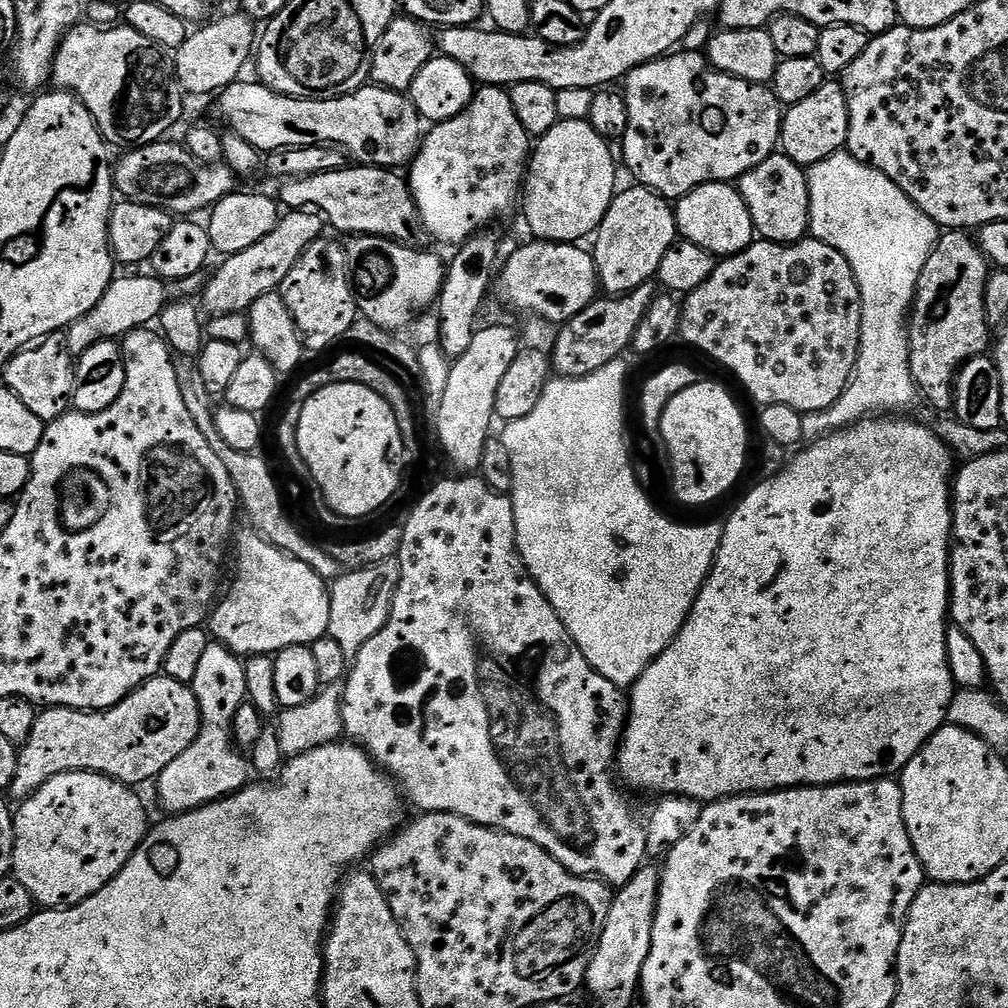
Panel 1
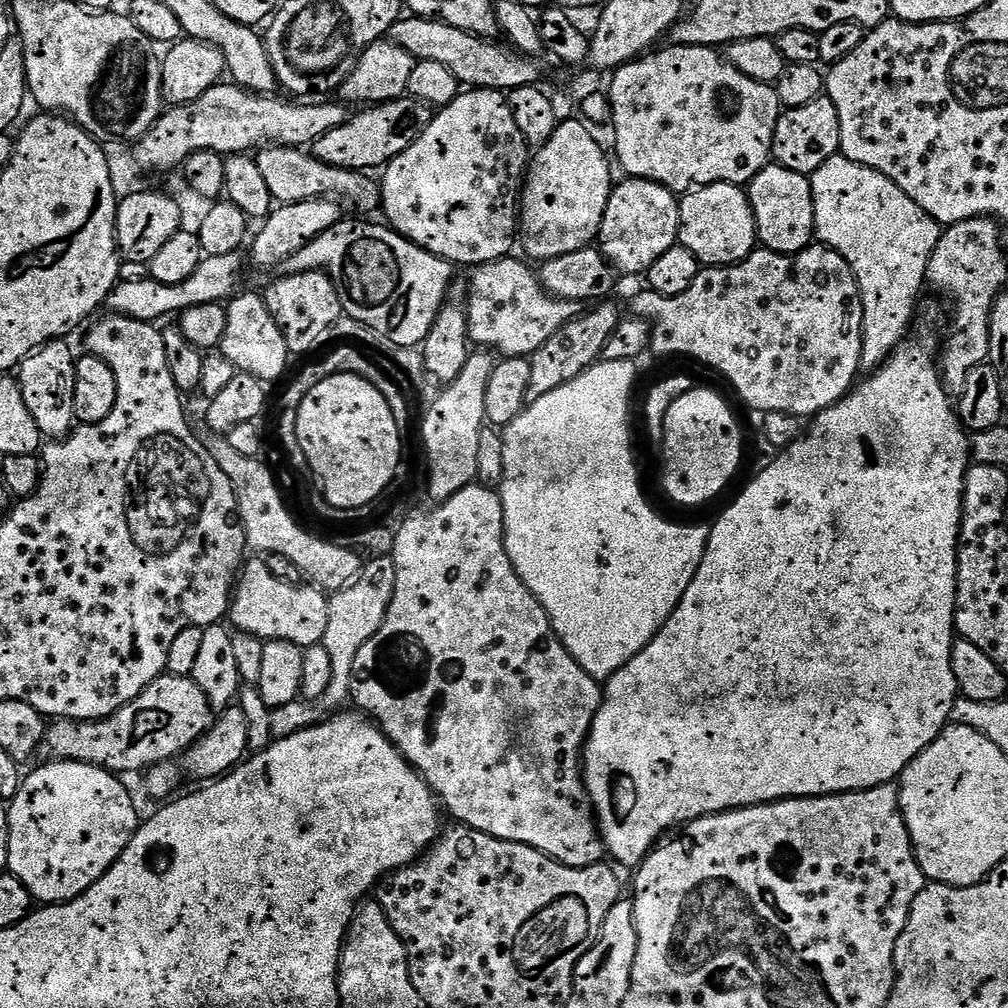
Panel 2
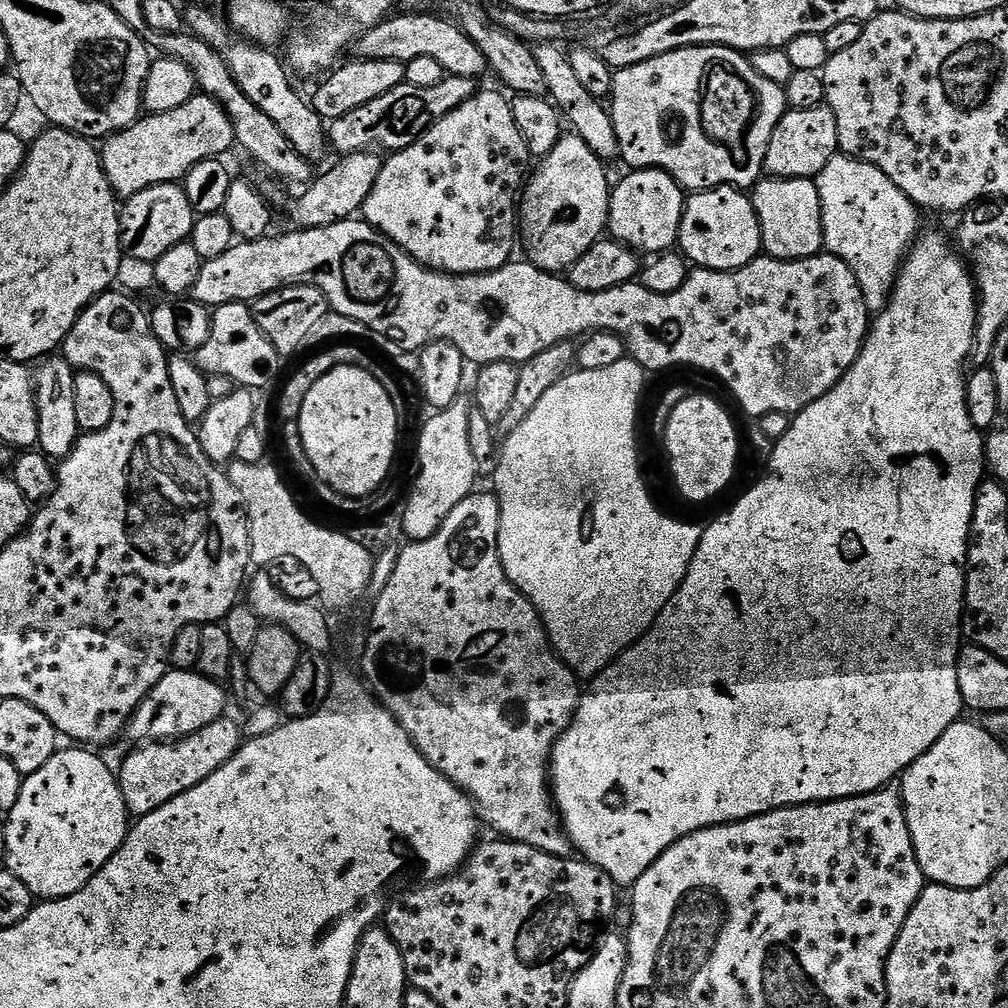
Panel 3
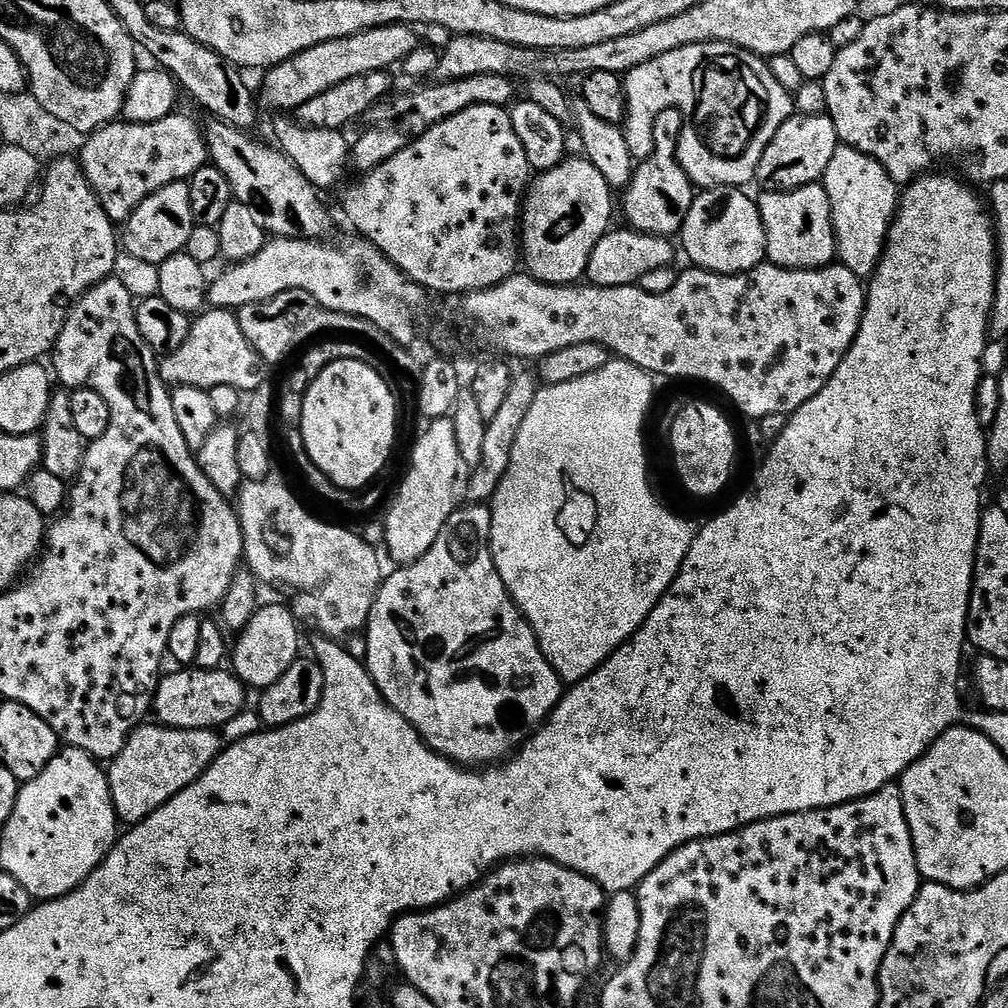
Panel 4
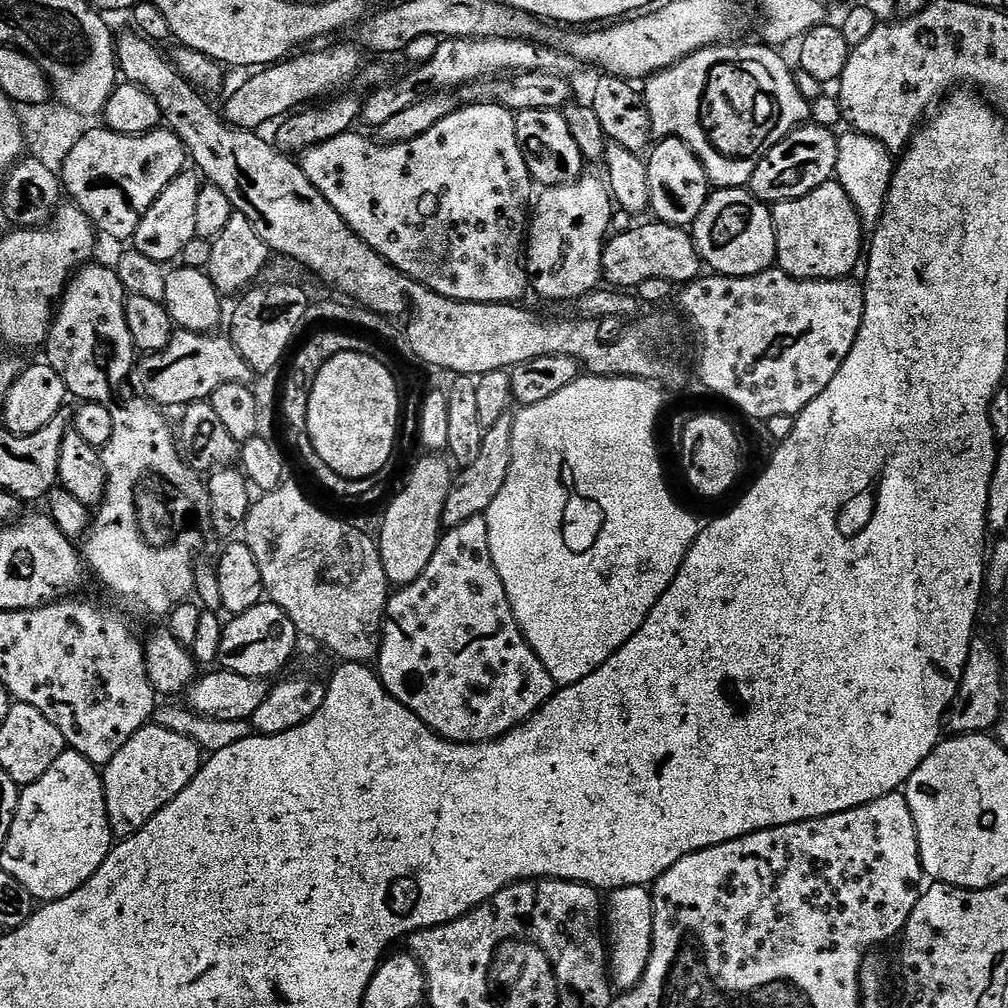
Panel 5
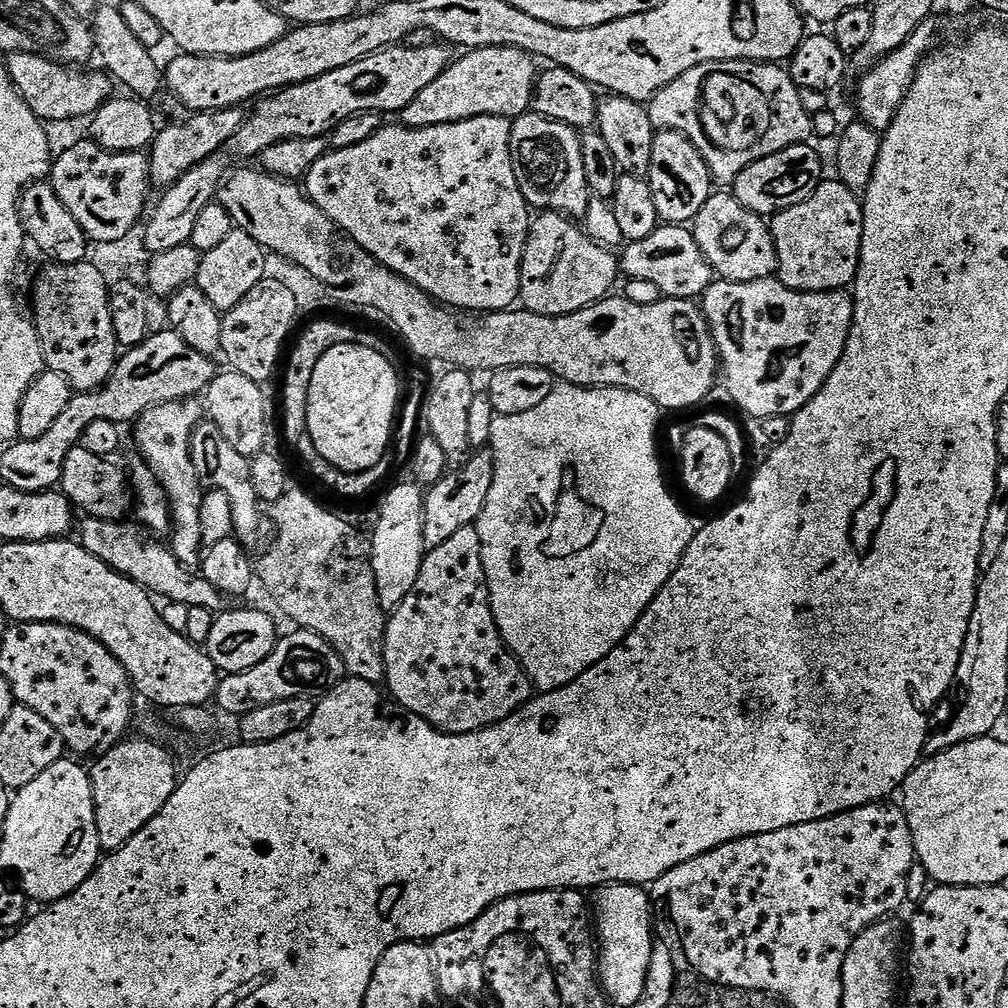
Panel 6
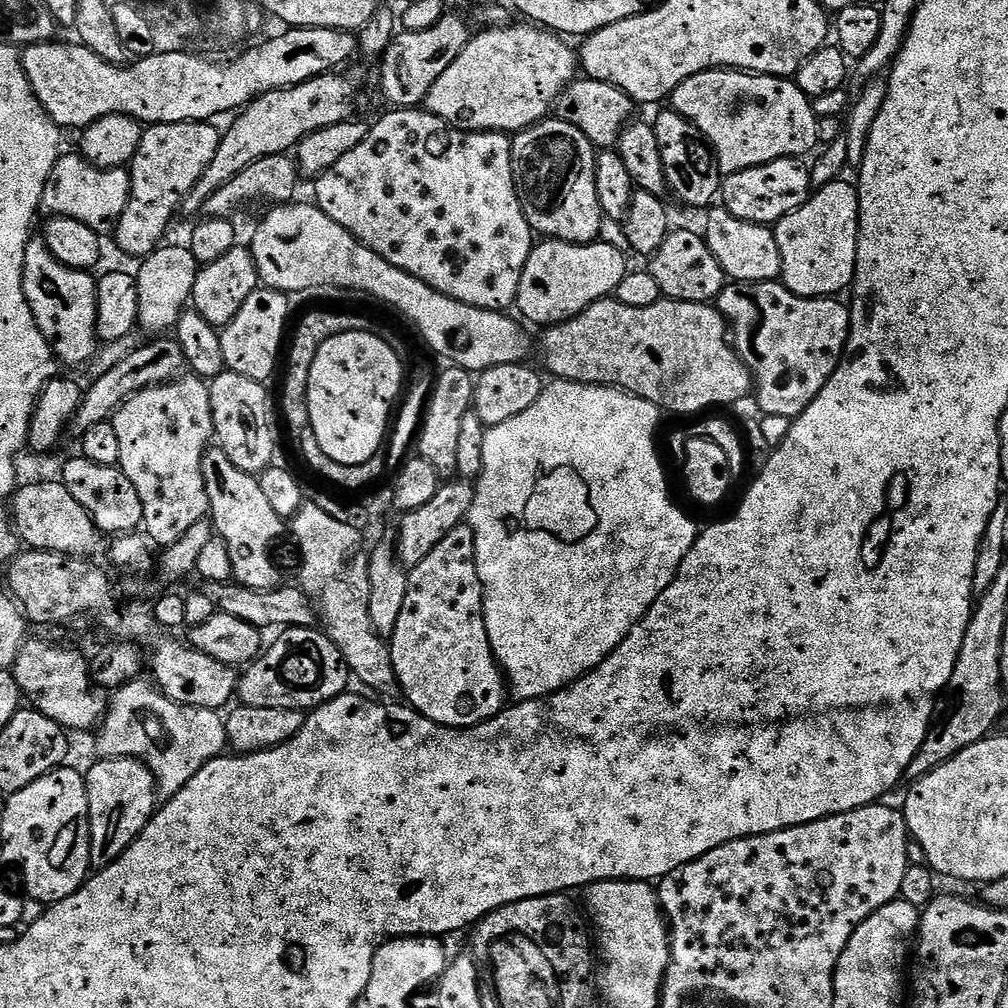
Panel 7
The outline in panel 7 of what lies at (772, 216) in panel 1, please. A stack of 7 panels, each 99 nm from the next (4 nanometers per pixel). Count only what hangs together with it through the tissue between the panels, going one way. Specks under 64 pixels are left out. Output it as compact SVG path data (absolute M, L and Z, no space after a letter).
M841 178L818 188L797 212L786 214L774 226L782 258L780 276L784 287L796 296L836 298L851 289L856 279L860 237L860 193Z

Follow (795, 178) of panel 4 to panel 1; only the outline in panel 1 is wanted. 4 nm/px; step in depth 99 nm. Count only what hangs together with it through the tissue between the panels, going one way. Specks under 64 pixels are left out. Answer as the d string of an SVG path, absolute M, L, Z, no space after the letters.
M828 78L810 98L791 105L783 113L780 122L779 151L789 156L795 164L811 166L830 158L848 143L850 114L844 87L835 79Z

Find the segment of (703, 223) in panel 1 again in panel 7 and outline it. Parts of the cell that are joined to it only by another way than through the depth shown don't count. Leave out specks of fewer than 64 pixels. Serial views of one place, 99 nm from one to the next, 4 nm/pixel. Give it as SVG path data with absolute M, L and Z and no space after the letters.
M722 206L707 209L708 221L702 227L702 235L708 241L708 249L718 258L725 277L732 282L766 284L780 276L782 258L778 250L775 231L763 224L751 224L742 218L734 218Z

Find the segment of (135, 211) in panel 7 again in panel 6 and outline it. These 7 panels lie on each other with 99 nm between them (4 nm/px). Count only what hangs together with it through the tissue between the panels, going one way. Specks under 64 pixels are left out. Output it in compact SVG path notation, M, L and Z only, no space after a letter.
M243 107L223 108L213 112L198 112L187 117L181 124L168 124L159 129L155 140L150 145L152 162L152 183L157 189L170 187L182 174L186 174L194 166L198 166L215 152L221 151L238 134L246 119Z

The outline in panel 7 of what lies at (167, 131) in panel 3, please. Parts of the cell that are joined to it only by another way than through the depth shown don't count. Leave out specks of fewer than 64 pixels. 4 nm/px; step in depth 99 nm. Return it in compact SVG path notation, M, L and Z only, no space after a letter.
M62 154L56 159L54 170L50 170L50 178L46 178L40 207L45 213L48 211L49 217L74 218L101 234L108 234L122 218L126 202L130 202L130 171L127 167L99 168L79 154Z

